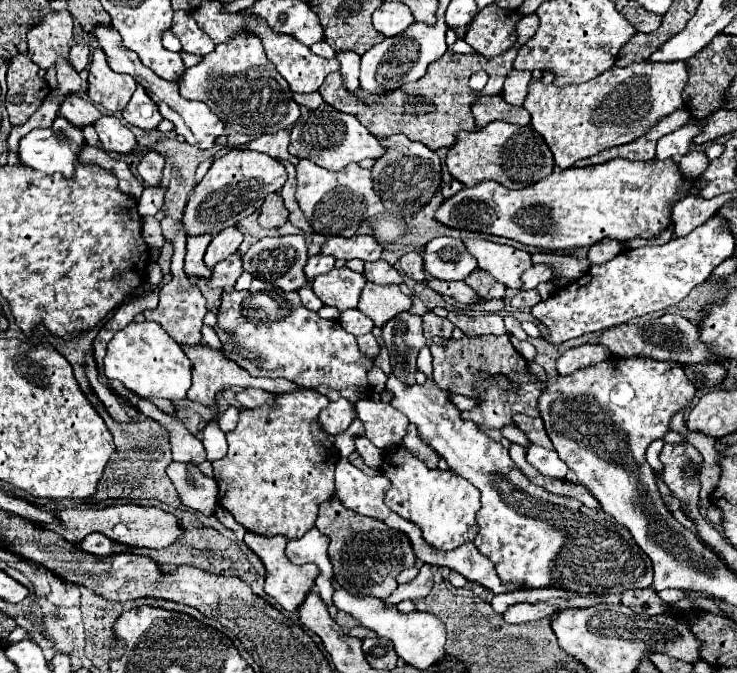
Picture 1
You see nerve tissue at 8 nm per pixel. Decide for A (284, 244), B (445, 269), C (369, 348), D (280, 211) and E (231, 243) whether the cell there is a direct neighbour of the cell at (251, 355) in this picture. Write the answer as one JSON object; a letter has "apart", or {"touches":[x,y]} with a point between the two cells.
{"A":{"touches":[275,284]},"B":"apart","C":{"touches":[361,351]},"D":"apart","E":"apart"}

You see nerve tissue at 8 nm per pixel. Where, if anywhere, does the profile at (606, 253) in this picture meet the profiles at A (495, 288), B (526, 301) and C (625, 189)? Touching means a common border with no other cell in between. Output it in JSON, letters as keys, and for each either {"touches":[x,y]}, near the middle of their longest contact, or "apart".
{"A":"apart","B":"apart","C":{"touches":[606,238]}}

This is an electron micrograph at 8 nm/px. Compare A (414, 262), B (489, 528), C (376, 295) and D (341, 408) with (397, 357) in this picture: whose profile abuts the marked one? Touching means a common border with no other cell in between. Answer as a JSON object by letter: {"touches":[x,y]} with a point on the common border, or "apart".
{"A":"apart","B":{"touches":[402,380]},"C":{"touches":[394,316]},"D":"apart"}

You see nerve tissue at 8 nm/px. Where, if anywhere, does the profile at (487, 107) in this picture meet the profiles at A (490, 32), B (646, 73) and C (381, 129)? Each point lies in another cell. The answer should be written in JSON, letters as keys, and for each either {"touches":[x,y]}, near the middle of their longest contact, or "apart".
{"A":"apart","B":{"touches":[527,112]},"C":{"touches":[473,103]}}

